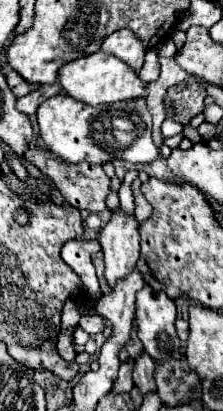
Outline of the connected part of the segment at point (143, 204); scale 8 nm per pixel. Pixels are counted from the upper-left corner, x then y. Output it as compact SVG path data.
M136 178L131 185L136 205L134 215L140 224L152 215L152 206L144 198L140 189L141 185L142 182L139 180L139 178Z

